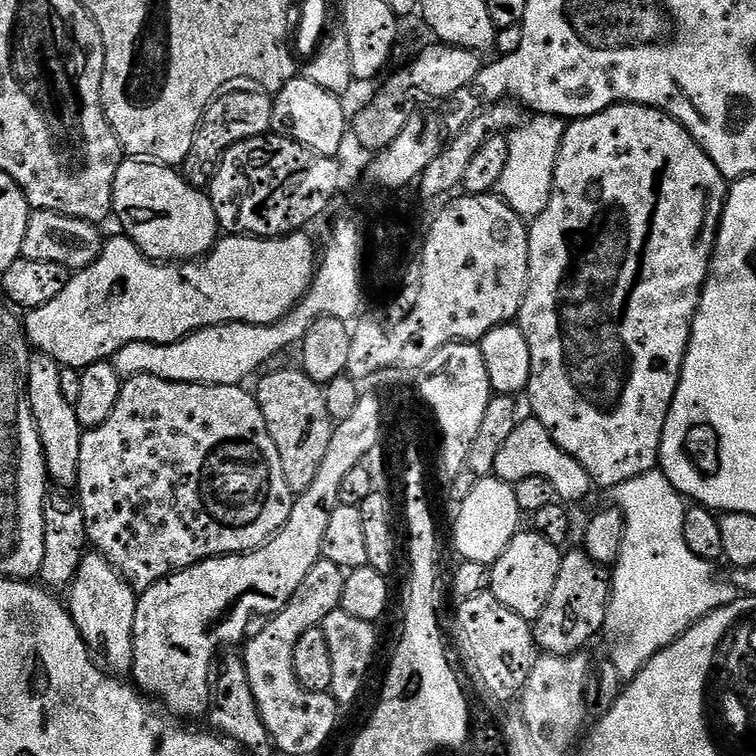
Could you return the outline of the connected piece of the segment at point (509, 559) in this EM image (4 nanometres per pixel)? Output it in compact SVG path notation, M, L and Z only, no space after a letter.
M521 530L502 550L502 558L491 565L492 587L491 591L502 606L510 606L514 614L535 622L538 614L546 607L550 594L554 590L554 581L558 579L558 566L560 565L561 549L555 544L546 542L542 534L534 530Z

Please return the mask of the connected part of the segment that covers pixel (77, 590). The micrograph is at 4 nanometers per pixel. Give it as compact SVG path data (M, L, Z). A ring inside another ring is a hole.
M89 551L81 560L78 572L66 589L66 607L72 615L74 626L82 634L89 649L104 651L102 664L111 675L124 678L131 673L134 662L134 614L138 599L137 589L132 588L120 573L99 552Z

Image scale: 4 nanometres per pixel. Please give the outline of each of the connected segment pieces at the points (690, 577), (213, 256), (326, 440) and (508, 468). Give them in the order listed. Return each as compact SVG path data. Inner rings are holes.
M653 470L630 478L614 489L615 507L624 515L624 541L620 556L610 572L612 594L608 601L607 631L616 632L612 640L616 649L610 652L610 659L618 670L621 681L632 680L666 646L673 644L679 636L697 624L714 610L725 608L738 598L735 584L719 584L712 573L713 561L703 560L690 554L686 538L682 538L682 522L686 511L685 497L664 477L663 472Z
M303 231L293 232L287 236L278 236L275 238L257 238L243 234L231 235L232 236L228 237L225 235L223 238L217 239L212 251L207 253L203 258L197 259L195 262L184 262L181 264L176 262L153 262L149 260L148 257L141 252L140 247L123 234L117 234L113 240L105 239L100 249L100 256L89 268L79 269L75 274L69 275L62 294L58 294L58 298L54 298L54 302L46 302L46 306L31 309L31 311L23 317L22 327L29 345L31 345L37 353L51 356L57 364L65 368L82 370L94 362L108 360L115 356L119 348L126 346L130 342L173 344L182 338L186 338L191 332L197 332L198 330L209 328L210 326L233 324L234 322L242 322L243 324L275 324L277 320L284 319L284 317L303 300L304 294L308 290L308 285L312 283L312 277L314 275L314 256L312 260L311 238L304 236L308 234L305 234Z
M296 366L282 370L278 374L260 376L258 382L260 385L254 388L254 395L262 410L262 418L266 418L266 430L270 438L274 438L274 446L278 446L278 458L282 458L282 474L286 474L286 482L293 494L305 492L310 482L314 482L314 474L318 474L322 458L326 458L326 449L330 447L334 427L332 415L326 410L324 388L313 382Z
M534 418L521 419L517 423L514 434L502 446L502 451L498 453L498 458L494 461L494 475L507 484L515 485L522 482L522 478L546 478L550 486L554 486L557 497L569 505L576 506L588 496L588 491L594 488L590 474L582 470L566 450L562 450L554 442L552 434Z

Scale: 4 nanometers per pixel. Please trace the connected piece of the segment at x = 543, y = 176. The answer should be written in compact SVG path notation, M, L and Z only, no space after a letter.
M536 114L525 119L524 123L508 136L506 167L502 169L498 195L519 216L523 216L525 221L535 220L538 214L542 214L542 210L546 210L546 202L550 202L554 166L558 158L558 150L562 146L565 127L565 121L558 116Z

